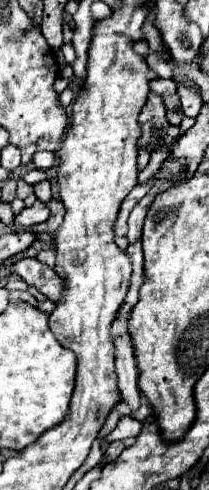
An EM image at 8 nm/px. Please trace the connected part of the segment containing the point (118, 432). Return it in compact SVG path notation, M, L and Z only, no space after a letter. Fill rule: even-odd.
M121 417L117 427L107 435L107 441L117 441L117 439L127 439L127 437L137 437L141 433L143 423L139 423L133 417Z

